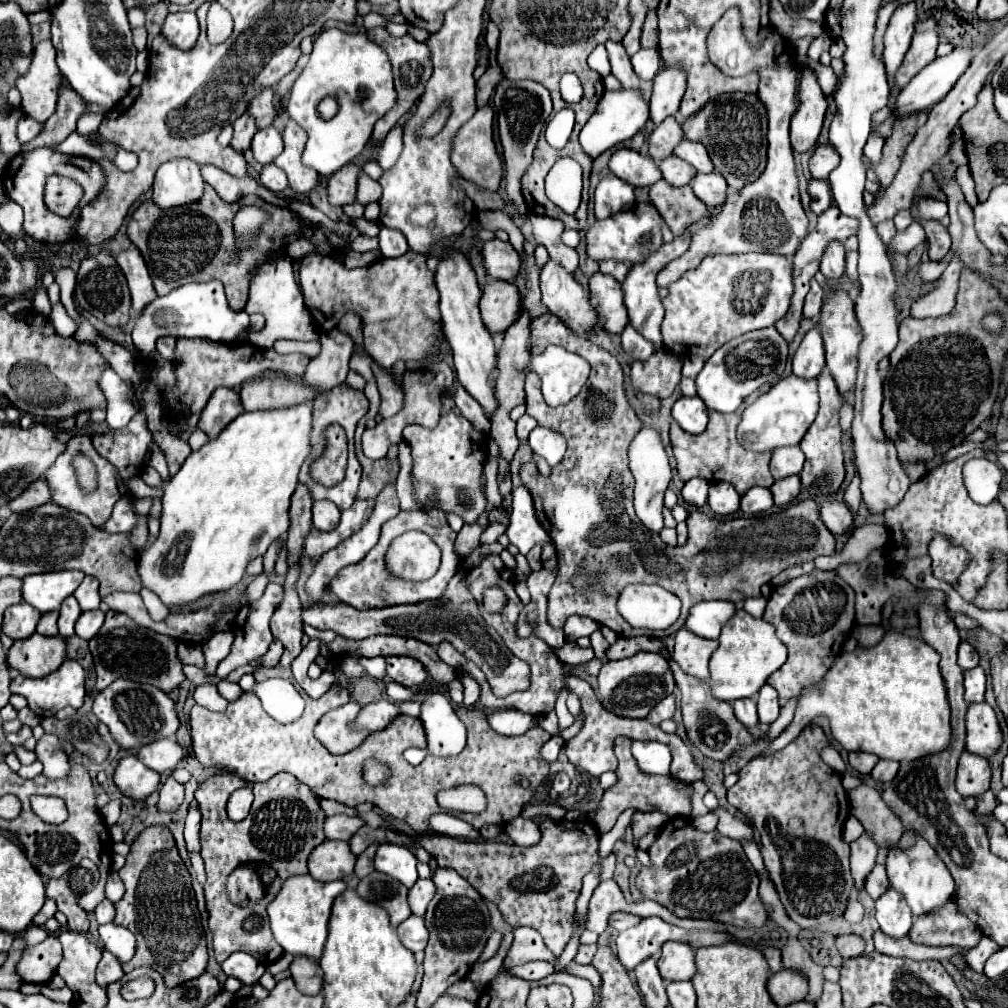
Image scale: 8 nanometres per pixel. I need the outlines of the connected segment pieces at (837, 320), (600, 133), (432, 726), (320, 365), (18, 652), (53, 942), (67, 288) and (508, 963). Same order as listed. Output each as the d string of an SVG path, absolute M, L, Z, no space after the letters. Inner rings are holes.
M831 293L827 303L823 305L821 317L819 317L819 327L823 333L823 343L825 343L825 353L827 353L827 369L831 371L837 389L841 395L847 391L855 389L857 381L857 365L859 365L859 345L863 341L863 333L859 327L859 321L855 317L855 301L847 297L847 293Z
M619 89L619 91L605 91L593 117L585 123L585 127L579 133L579 141L585 153L589 153L591 157L597 157L599 153L603 153L605 149L631 139L637 131L643 129L643 125L649 119L649 103L643 97L641 89Z
M425 695L419 719L425 727L427 751L431 755L453 757L459 753L459 749L465 747L465 725L459 721L445 695Z
M339 329L321 333L321 353L307 365L303 381L309 381L309 385L323 385L325 391L345 383L351 353L353 339L347 333Z
M33 633L27 639L15 641L7 657L9 665L19 673L29 677L45 677L67 659L67 643L61 635L43 637Z
M49 935L43 943L27 947L21 961L17 963L17 973L25 983L47 983L63 957L59 939Z
M61 269L55 277L57 285L61 287L61 303L63 307L67 309L69 317L79 325L81 323L81 315L79 315L79 309L75 307L73 303L73 287L75 287L75 273L71 269Z
M519 927L513 939L513 949L505 957L505 967L511 969L515 965L531 963L531 961L547 961L555 965L555 957L549 953L549 949L543 945L543 939L539 933L531 927Z

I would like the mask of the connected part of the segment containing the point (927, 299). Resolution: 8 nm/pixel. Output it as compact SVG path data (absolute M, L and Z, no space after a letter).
M955 255L951 257L947 269L943 271L939 285L923 295L917 303L913 303L911 307L911 315L913 317L941 317L947 315L953 305L955 305L955 293L957 293L957 281L963 269L963 261Z

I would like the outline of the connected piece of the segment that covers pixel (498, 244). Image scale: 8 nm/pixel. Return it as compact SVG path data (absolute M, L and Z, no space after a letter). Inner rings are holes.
M499 239L483 241L479 245L481 263L487 273L487 277L513 281L519 273L519 255L511 247L511 243L503 243Z

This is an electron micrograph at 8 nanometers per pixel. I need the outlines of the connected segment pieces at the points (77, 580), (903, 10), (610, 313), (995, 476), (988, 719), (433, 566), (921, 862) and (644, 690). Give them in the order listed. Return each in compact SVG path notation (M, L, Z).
M51 571L29 575L23 579L23 599L41 613L59 609L61 601L81 585L83 573L79 571Z
M907 3L907 5L899 5L899 9L893 13L883 43L883 63L887 69L887 77L895 77L897 69L903 63L903 57L911 45L911 35L913 35L913 25L917 21L917 9L915 3Z
M597 271L589 277L589 291L591 301L595 301L599 319L603 321L603 329L619 335L623 331L623 325L629 323L627 309L623 305L621 283L615 281L611 275Z
M971 459L965 463L965 487L979 505L989 505L1001 491L1001 471L989 459Z
M973 703L967 709L967 751L991 757L1001 745L1001 727L995 711L987 703Z
M405 533L395 539L395 547L387 553L387 565L397 577L407 581L425 581L439 569L441 551L425 533Z
M917 841L911 847L911 851L901 851L899 847L891 849L887 853L885 867L887 867L891 887L905 897L909 909L913 911L913 917L929 915L939 907L943 907L953 897L953 891L955 891L953 877L951 873L947 873L947 867L943 865L943 861L935 857L935 851L929 845L925 845L925 841Z
M637 653L633 657L625 657L619 661L607 661L601 667L597 681L597 693L601 697L603 707L619 717L629 719L645 719L663 697L673 693L675 687L669 663L659 653Z

